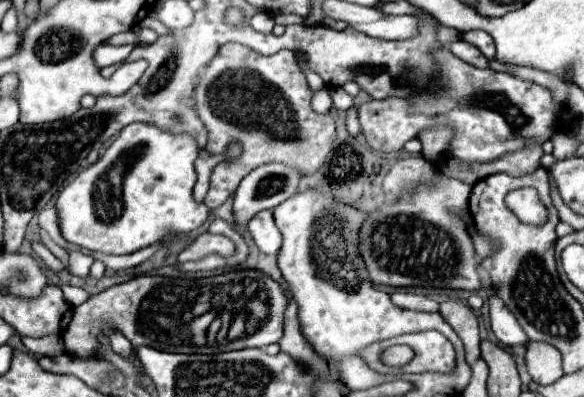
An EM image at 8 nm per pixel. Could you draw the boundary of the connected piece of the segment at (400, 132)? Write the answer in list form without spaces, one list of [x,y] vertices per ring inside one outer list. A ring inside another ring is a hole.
[[[448,48],[436,50],[434,56],[440,66],[434,80],[434,94],[370,100],[356,106],[370,148],[398,152],[408,140],[416,138],[422,128],[448,124],[454,128],[454,140],[446,150],[446,156],[470,162],[492,162],[506,152],[544,142],[558,130],[558,110],[548,88],[514,78],[506,72],[470,66],[456,58]]]

